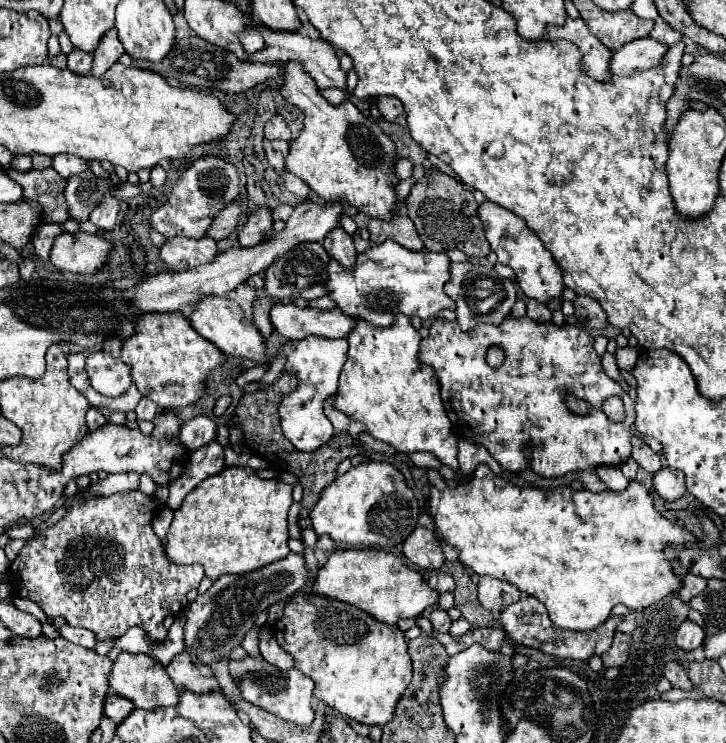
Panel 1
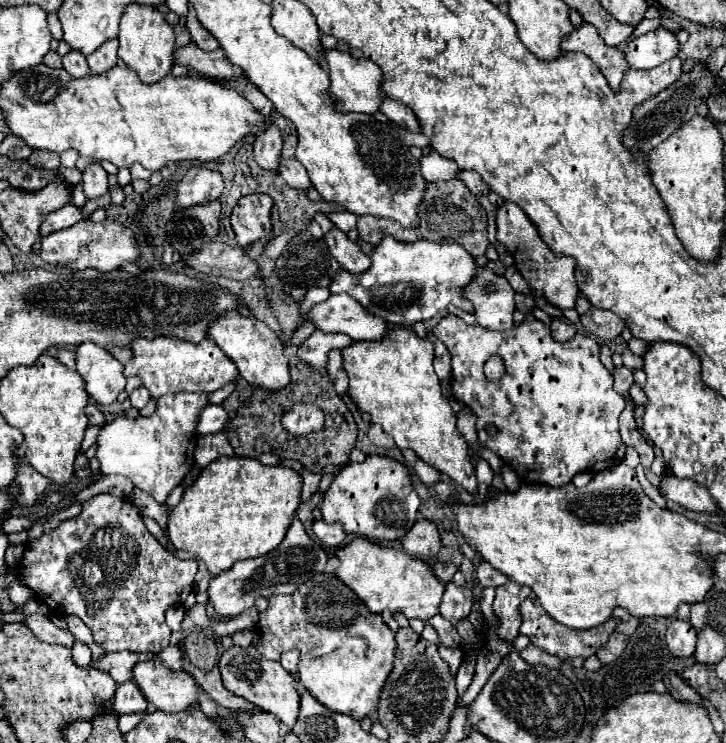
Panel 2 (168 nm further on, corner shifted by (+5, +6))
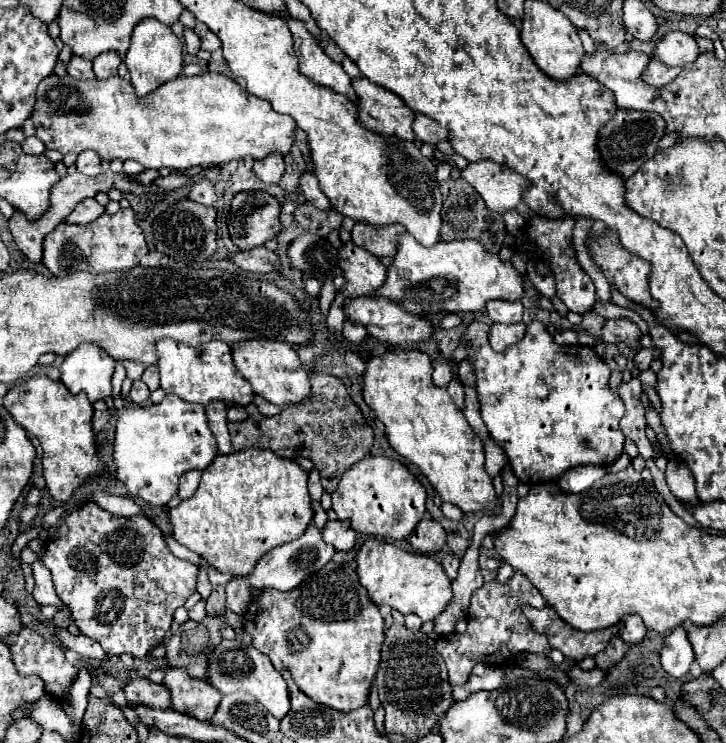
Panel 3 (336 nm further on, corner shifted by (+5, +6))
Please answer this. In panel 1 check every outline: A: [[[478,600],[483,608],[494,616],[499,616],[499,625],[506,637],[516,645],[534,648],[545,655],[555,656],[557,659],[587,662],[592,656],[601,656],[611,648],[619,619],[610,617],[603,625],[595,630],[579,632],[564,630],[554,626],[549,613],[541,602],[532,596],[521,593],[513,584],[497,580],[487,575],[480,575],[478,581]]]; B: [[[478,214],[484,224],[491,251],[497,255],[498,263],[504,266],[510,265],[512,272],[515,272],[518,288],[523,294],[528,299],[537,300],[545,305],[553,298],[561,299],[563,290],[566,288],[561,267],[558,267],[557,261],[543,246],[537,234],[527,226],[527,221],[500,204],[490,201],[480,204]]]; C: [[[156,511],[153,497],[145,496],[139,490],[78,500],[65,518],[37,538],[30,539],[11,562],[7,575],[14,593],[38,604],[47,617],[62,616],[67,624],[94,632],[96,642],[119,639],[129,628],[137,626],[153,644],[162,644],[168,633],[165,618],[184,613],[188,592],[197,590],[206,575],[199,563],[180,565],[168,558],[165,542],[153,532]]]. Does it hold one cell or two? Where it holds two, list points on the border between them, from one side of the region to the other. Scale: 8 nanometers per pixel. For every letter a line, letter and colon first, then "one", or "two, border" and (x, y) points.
A: two, border (523, 594), (517, 601), (507, 605), (497, 614)
B: one
C: one

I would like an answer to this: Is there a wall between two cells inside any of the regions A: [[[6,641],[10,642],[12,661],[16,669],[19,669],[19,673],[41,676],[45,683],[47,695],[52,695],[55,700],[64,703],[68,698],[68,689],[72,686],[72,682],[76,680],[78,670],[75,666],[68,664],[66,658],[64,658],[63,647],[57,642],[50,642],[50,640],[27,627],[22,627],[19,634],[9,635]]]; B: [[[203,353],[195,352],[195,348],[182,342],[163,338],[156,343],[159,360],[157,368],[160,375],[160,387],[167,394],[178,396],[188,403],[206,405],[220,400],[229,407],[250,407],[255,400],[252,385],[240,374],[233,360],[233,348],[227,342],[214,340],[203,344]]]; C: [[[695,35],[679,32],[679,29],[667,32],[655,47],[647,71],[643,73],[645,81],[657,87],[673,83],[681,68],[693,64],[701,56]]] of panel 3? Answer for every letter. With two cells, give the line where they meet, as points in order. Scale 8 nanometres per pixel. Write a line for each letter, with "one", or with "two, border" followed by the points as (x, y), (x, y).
A: one
B: one
C: two, border (653, 57), (656, 56), (664, 63), (680, 68)

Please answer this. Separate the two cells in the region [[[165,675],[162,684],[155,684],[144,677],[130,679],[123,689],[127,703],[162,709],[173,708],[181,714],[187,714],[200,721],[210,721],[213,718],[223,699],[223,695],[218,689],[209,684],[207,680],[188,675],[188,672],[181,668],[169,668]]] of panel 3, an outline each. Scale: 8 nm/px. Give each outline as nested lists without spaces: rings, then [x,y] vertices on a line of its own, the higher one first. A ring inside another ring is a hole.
[[[169,668],[164,678],[171,695],[171,708],[196,720],[210,721],[223,695],[207,680],[194,678],[181,668]]]
[[[137,677],[130,679],[123,692],[126,694],[127,703],[143,704],[153,708],[171,708],[170,691],[164,683],[155,684],[144,677]]]

